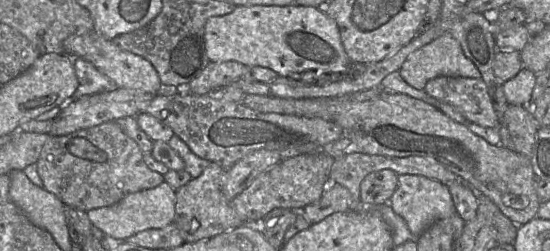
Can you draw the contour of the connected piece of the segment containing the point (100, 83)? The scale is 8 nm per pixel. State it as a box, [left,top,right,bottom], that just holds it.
[71,58,117,100]

